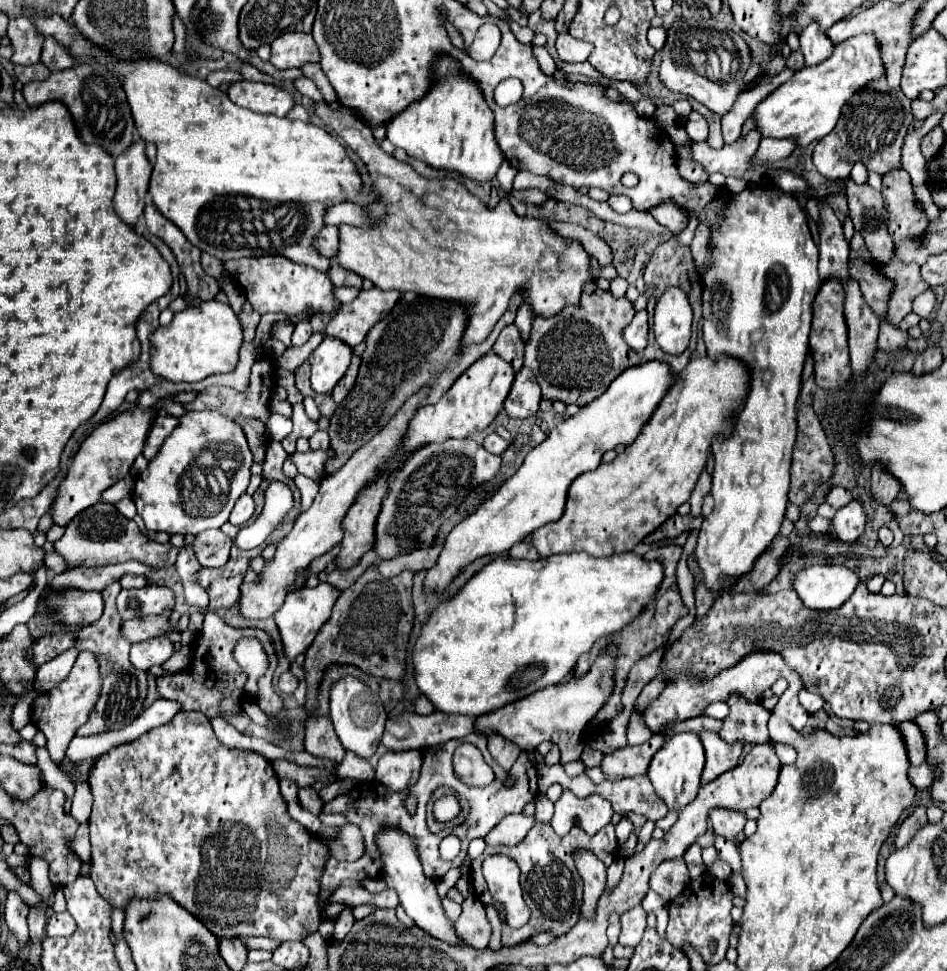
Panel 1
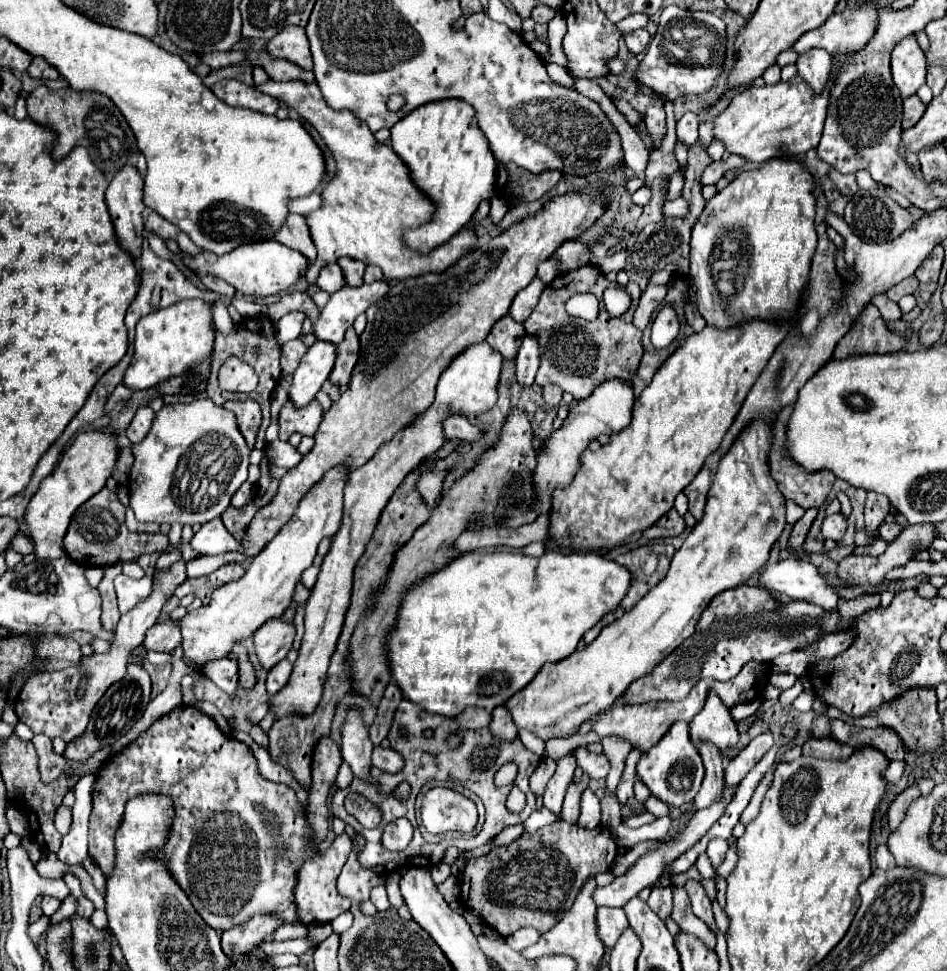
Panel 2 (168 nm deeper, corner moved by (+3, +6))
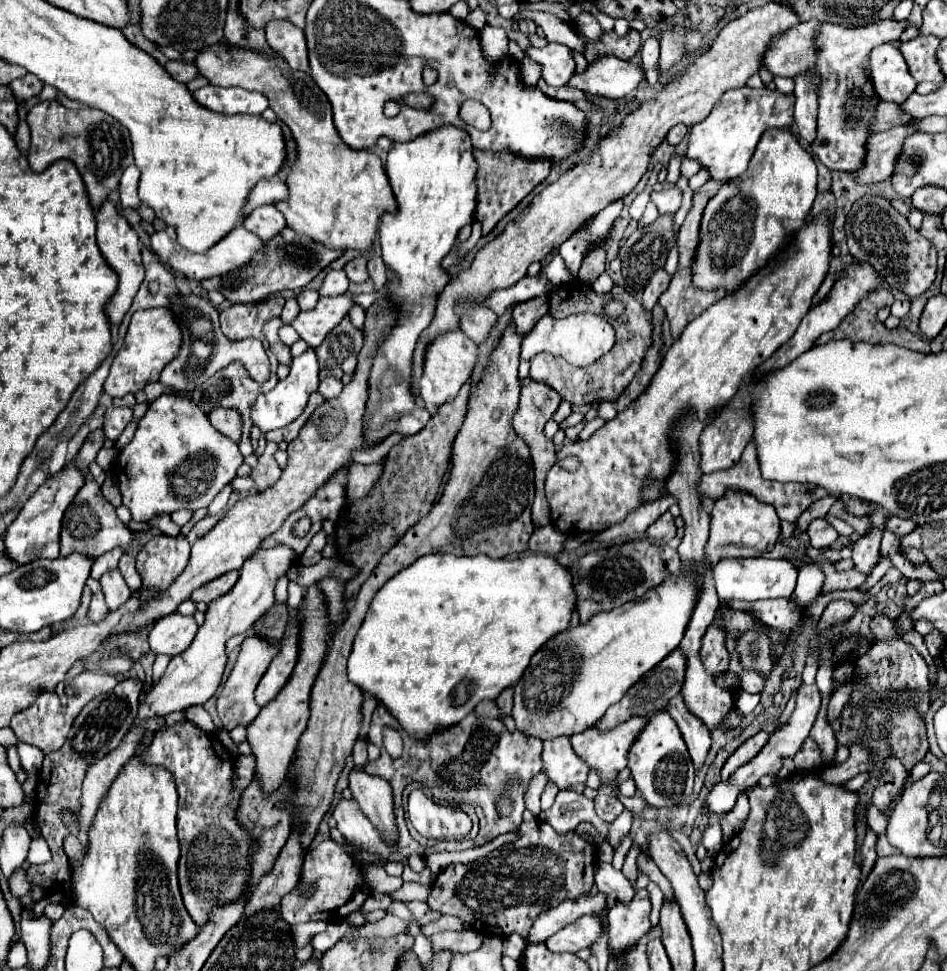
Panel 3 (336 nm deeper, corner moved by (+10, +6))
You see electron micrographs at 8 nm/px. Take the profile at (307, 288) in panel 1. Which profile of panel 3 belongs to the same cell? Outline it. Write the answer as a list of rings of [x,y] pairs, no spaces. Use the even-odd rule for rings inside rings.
[[[238,225],[238,227],[234,227],[228,235],[224,235],[214,247],[210,247],[206,253],[192,253],[192,251],[186,251],[184,247],[178,247],[174,227],[166,227],[164,231],[152,233],[150,245],[152,245],[152,253],[158,255],[160,261],[162,261],[164,265],[168,265],[172,271],[182,273],[182,275],[188,277],[188,279],[202,281],[202,279],[210,279],[210,277],[214,277],[214,275],[222,275],[222,273],[226,273],[226,271],[234,271],[234,269],[238,269],[238,267],[244,267],[246,263],[250,263],[252,255],[254,255],[260,247],[264,247],[264,241],[260,241],[258,235],[246,231],[242,225]]]

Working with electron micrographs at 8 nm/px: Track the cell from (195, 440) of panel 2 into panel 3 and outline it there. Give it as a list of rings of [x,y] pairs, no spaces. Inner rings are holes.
[[[160,395],[148,405],[146,415],[138,421],[134,439],[118,455],[114,475],[122,503],[132,511],[134,521],[148,521],[176,509],[206,509],[222,487],[236,477],[242,461],[238,445],[226,435],[218,435],[194,401]]]

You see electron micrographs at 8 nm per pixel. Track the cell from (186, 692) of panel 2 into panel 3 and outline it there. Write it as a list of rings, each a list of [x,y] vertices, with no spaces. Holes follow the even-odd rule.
[[[188,707],[186,711],[184,711],[184,715],[186,715],[186,721],[190,721],[192,725],[196,725],[198,729],[202,729],[204,733],[214,733],[214,723],[212,723],[212,719],[210,719],[210,715],[206,713],[206,709],[204,707]]]

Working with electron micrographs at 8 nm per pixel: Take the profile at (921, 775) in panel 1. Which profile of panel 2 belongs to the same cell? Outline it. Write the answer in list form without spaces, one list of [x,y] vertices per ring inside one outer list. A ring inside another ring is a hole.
[[[891,761],[891,765],[885,771],[885,779],[889,783],[897,783],[905,771],[905,761]]]

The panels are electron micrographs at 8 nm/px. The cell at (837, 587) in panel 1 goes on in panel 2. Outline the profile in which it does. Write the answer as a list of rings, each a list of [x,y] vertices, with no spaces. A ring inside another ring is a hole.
[[[799,557],[767,565],[767,569],[759,575],[759,581],[769,591],[783,593],[789,599],[815,603],[827,611],[835,609],[839,601],[837,587],[829,583],[817,565],[801,561]]]

